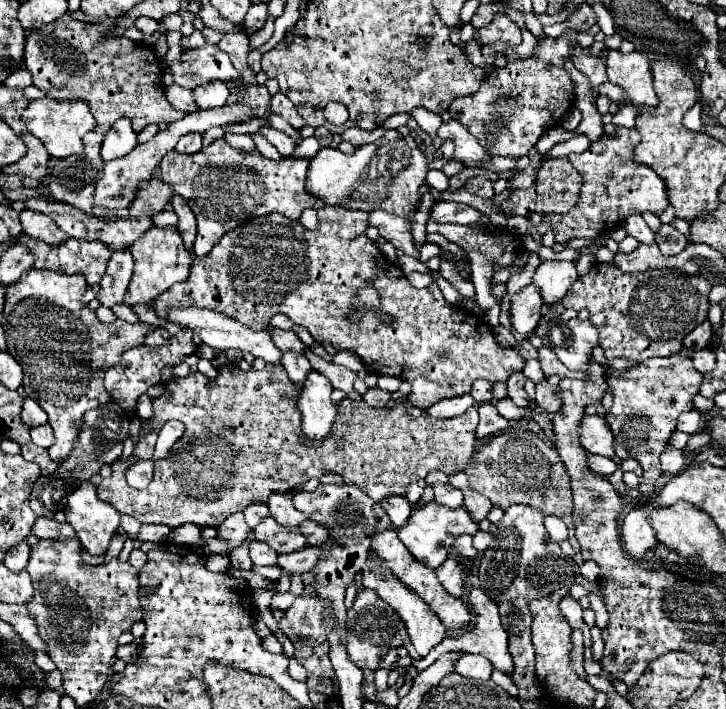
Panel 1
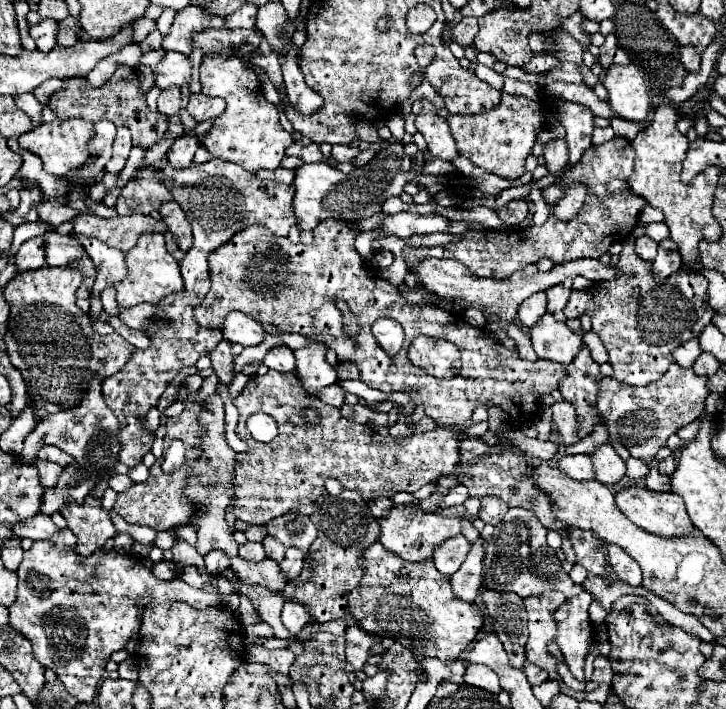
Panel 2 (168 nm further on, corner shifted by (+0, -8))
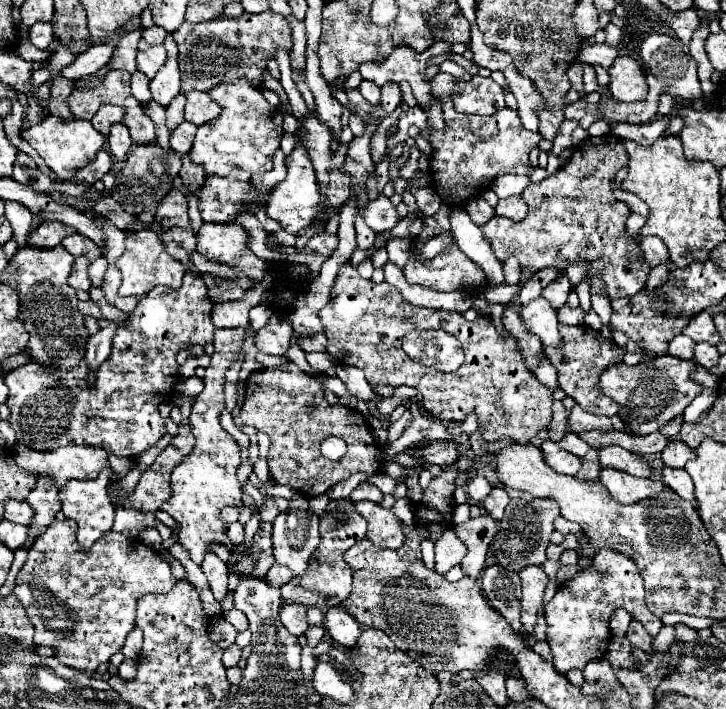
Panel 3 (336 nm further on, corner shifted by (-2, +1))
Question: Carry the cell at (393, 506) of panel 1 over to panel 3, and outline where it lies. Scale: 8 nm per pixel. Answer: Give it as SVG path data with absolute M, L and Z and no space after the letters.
M364 482L364 484L360 484L356 490L352 490L350 498L352 498L352 500L370 500L370 502L380 502L380 500L382 500L382 492L380 492L374 484Z

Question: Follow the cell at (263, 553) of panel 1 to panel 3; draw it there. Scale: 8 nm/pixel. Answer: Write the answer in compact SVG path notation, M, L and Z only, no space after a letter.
M240 522L224 524L224 530L226 530L226 534L228 534L228 538L230 538L230 542L232 542L234 546L242 544L242 540L244 540L244 526L242 526Z

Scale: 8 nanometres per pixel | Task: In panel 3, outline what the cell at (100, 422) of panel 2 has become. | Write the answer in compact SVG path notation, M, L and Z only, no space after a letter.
M98 318L98 324L100 324L98 334L88 336L88 342L86 342L86 360L88 360L90 370L96 370L98 364L110 356L112 336L118 328L116 322L108 322L104 318Z

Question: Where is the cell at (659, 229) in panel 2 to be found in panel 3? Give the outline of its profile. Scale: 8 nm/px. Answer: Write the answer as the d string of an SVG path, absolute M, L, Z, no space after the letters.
M612 178L612 194L614 194L616 200L624 202L624 204L630 208L630 212L638 212L638 214L642 214L642 216L648 216L648 206L646 206L636 194L630 194L630 192L624 192L624 190L618 190L618 186L614 184L614 178Z

